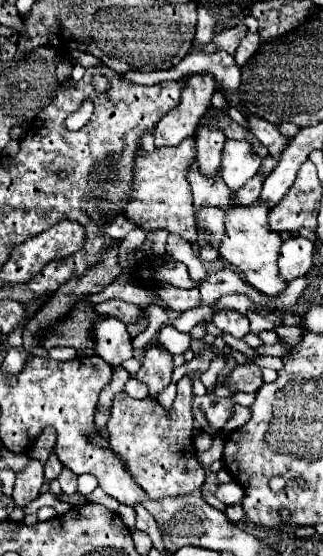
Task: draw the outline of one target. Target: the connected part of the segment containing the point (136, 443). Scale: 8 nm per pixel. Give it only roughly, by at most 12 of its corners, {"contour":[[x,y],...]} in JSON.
{"contour":[[191,379],[170,411],[125,391],[109,447],[151,497],[191,495],[205,469],[193,447]]}

